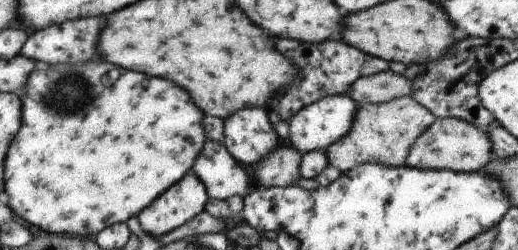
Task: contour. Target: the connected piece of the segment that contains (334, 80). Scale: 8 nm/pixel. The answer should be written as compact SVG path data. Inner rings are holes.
M278 39L274 40L274 49L286 57L296 69L296 79L290 81L286 85L286 89L278 89L266 103L264 103L263 109L268 115L268 121L270 121L270 127L272 131L282 137L282 139L288 139L288 125L290 125L290 119L294 113L298 113L302 107L314 103L322 99L322 97L328 97L331 95L342 95L348 93L350 85L360 79L360 77L366 77L367 75L374 75L381 71L388 71L389 62L384 59L378 59L378 57L372 57L372 55L366 55L362 53L360 49L356 47L350 47L348 43L344 43L340 40L328 40L321 41L320 43L303 43L290 39Z

